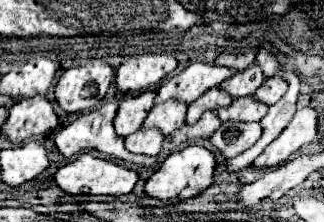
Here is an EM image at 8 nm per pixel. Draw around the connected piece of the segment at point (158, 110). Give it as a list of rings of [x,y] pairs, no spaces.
[[[167,101],[165,105],[155,105],[149,111],[143,123],[143,129],[157,129],[163,133],[163,137],[167,137],[185,125],[185,113],[187,113],[187,107],[177,105],[175,101]]]

